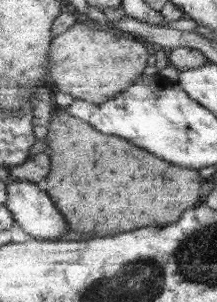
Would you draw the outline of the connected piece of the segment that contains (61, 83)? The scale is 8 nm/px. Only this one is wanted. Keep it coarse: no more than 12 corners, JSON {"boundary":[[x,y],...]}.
{"boundary":[[80,20],[49,47],[55,91],[93,104],[132,86],[149,47]]}

